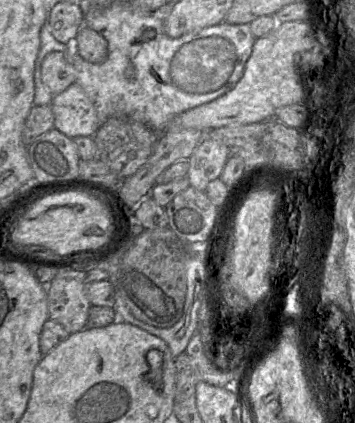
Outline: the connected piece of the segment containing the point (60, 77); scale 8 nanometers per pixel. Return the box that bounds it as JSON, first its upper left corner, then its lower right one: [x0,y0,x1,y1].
[41,51,76,95]

